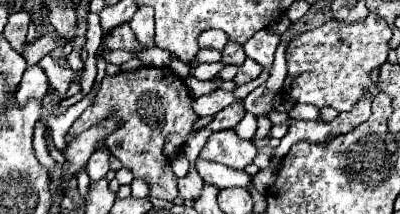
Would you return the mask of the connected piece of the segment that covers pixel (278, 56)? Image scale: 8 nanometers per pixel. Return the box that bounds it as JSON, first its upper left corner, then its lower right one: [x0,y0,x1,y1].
[243,43,287,117]

